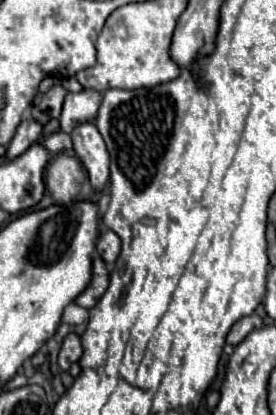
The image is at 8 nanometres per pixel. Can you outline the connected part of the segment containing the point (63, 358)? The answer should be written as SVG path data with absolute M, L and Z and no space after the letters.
M75 332L67 334L63 340L63 346L61 346L61 352L59 352L59 368L69 370L69 366L73 362L79 362L81 354L83 354L83 350L81 350L79 334L75 334Z

